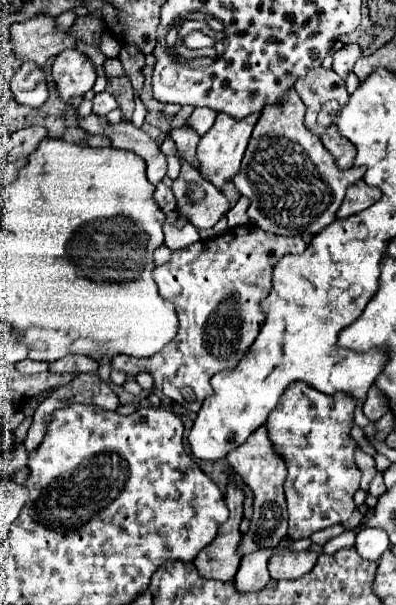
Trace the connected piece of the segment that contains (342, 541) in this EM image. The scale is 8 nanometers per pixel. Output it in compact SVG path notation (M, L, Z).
M345 531L342 534L331 538L326 544L324 544L323 553L333 555L343 547L350 547L353 545L355 545L355 541L353 541L353 531Z

